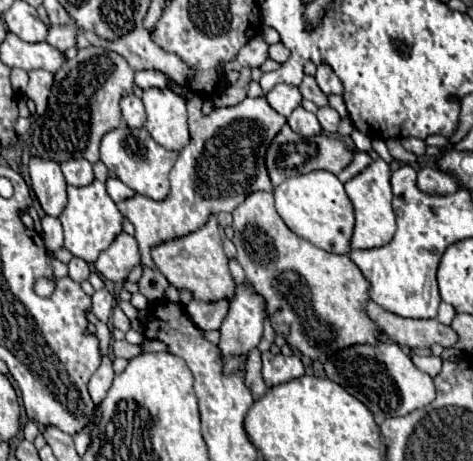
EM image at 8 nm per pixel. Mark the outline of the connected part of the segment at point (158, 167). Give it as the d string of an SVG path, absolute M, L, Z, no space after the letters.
M120 126L116 130L110 130L102 142L100 142L100 160L106 164L108 170L112 170L126 186L136 190L142 196L164 200L170 192L168 174L176 162L180 152L166 150L160 144L156 144L146 128L128 128Z

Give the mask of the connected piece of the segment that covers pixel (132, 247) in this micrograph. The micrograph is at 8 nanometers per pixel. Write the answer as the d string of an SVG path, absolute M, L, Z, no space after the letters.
M120 232L114 242L110 244L108 250L104 250L98 260L94 262L96 270L112 282L124 282L128 272L140 264L140 252L138 252L138 244L136 238Z

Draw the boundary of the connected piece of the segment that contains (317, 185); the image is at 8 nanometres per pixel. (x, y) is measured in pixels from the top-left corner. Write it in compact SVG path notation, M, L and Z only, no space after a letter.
M314 170L308 174L286 178L280 186L274 188L276 210L286 222L286 226L298 236L310 240L312 244L334 252L350 252L350 236L354 230L354 210L352 202L344 192L344 184L326 170Z

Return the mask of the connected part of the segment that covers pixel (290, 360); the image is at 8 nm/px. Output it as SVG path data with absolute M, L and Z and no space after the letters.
M264 352L262 354L262 376L268 388L284 384L288 380L300 378L304 374L304 366L296 356L282 356Z

